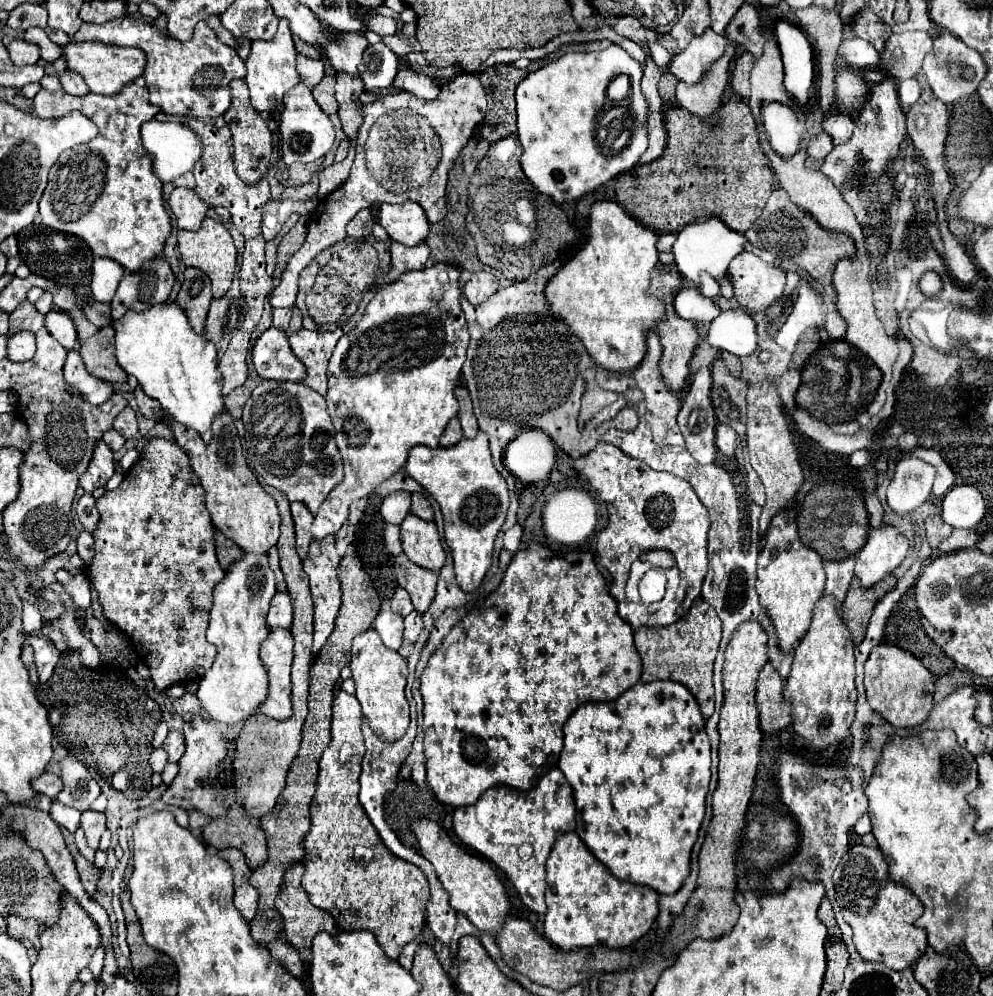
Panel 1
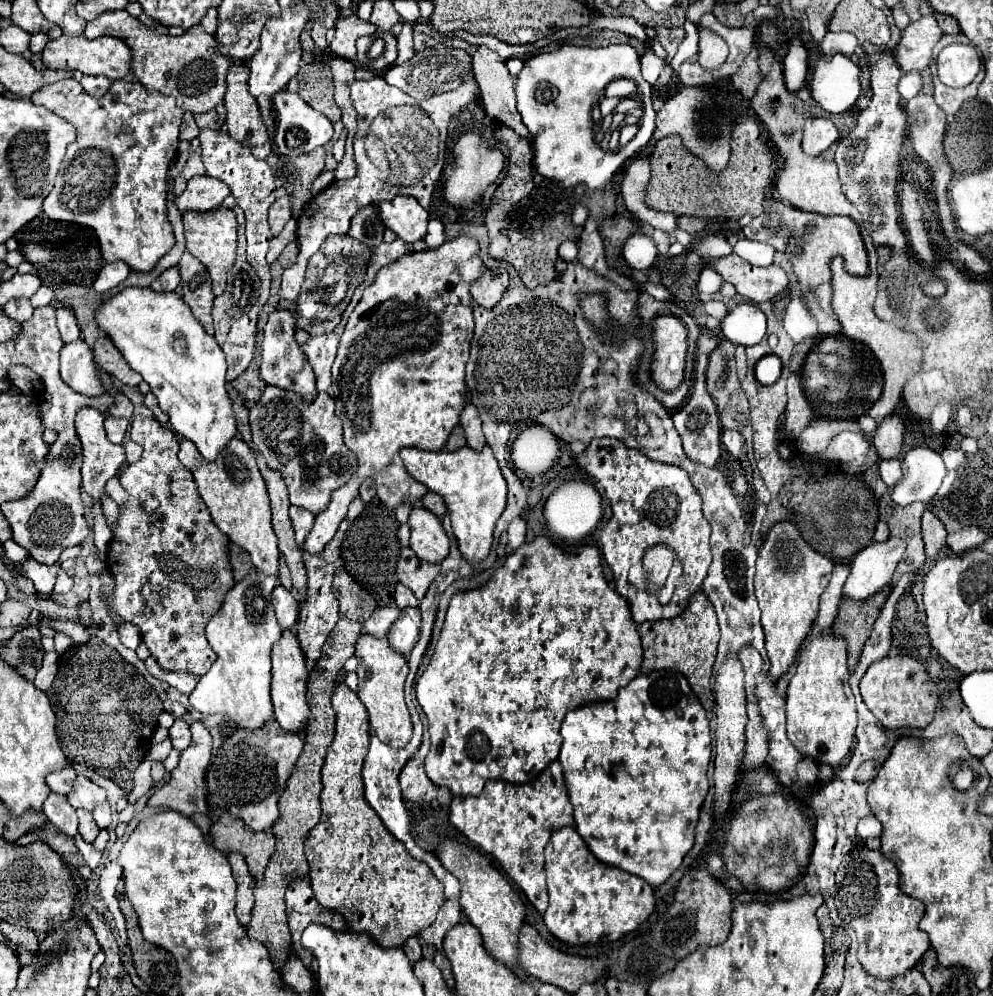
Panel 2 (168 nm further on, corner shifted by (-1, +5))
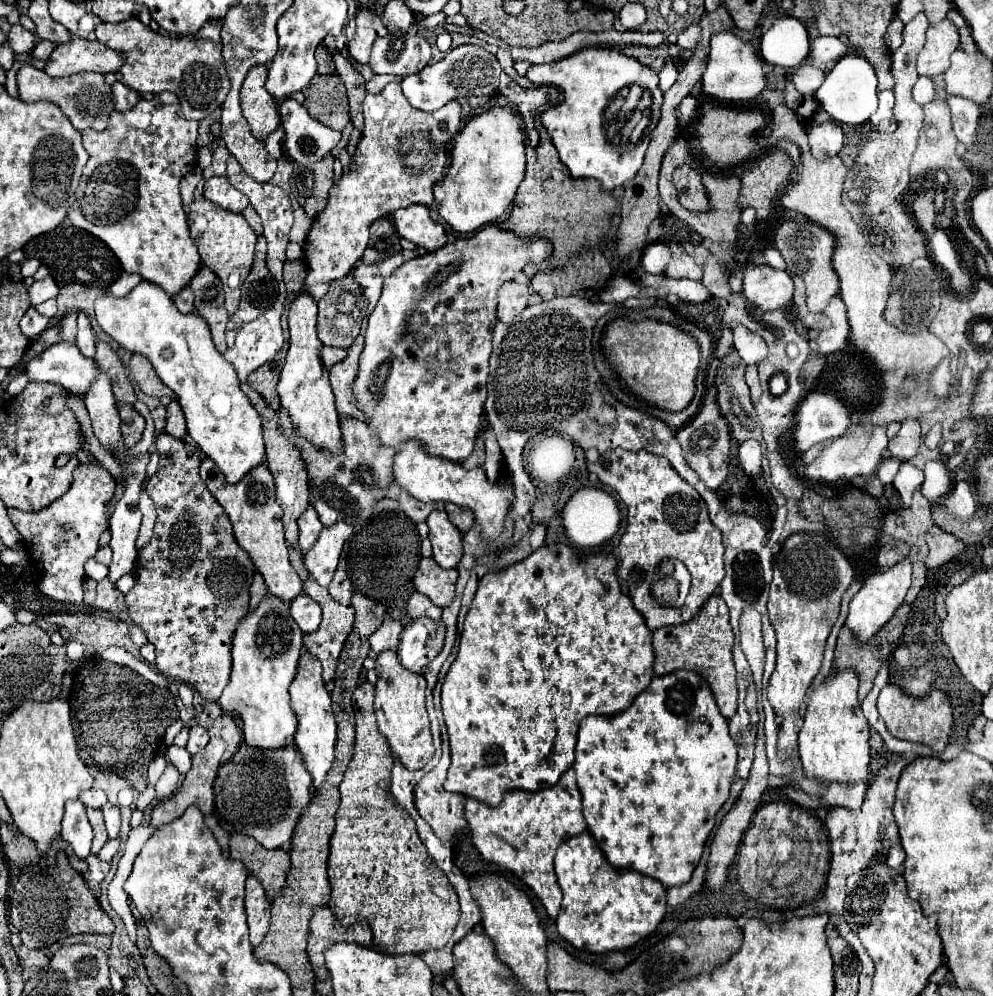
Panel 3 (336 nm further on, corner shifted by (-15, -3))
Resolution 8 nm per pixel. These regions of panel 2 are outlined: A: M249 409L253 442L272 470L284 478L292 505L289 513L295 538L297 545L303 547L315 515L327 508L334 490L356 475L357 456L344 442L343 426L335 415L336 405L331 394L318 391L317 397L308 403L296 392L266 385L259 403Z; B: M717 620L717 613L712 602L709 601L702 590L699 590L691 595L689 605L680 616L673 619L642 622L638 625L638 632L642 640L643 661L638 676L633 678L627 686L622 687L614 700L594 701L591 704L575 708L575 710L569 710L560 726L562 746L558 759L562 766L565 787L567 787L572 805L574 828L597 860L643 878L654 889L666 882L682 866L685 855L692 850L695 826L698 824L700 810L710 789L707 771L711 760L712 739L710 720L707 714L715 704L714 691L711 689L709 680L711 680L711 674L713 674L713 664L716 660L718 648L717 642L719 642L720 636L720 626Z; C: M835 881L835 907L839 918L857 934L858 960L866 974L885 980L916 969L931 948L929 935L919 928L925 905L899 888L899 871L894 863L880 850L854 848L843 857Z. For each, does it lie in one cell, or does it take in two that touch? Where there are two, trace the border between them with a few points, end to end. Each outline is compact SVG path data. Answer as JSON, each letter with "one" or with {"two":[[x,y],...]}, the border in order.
{"A":{"two":[[292,505],[296,504],[304,507],[314,515]]},"B":{"two":[[639,673],[656,669],[679,671],[707,713]]},"C":"one"}

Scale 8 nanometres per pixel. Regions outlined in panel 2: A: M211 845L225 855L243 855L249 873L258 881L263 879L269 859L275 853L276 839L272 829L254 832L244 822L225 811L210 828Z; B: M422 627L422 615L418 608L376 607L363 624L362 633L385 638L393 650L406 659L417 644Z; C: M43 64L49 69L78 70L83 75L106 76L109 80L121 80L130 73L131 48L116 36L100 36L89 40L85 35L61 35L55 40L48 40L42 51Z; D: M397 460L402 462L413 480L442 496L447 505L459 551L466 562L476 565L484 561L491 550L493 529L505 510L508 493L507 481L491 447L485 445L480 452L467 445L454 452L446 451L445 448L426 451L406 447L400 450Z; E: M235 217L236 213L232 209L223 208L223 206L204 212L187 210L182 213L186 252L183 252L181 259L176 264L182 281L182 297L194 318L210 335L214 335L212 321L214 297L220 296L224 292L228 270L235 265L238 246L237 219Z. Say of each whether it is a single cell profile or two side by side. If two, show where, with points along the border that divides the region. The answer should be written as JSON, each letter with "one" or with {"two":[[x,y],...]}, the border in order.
{"A":"one","B":{"two":[[400,609],[396,620],[388,628],[387,636]]},"C":"one","D":"one","E":{"two":[[186,252],[191,253],[208,272],[211,280],[211,291],[214,296]]}}

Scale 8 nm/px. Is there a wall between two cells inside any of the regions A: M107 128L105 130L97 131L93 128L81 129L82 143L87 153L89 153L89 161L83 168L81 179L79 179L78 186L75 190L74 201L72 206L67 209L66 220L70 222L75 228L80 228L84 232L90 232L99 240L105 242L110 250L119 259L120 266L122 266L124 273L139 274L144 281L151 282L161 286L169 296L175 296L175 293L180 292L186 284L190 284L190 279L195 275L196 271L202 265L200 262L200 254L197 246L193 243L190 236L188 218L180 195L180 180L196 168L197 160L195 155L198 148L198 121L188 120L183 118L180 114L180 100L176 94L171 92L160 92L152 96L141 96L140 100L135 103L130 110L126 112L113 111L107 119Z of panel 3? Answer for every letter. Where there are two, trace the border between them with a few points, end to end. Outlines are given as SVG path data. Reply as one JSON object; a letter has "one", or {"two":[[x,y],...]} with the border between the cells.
{"A":"one"}

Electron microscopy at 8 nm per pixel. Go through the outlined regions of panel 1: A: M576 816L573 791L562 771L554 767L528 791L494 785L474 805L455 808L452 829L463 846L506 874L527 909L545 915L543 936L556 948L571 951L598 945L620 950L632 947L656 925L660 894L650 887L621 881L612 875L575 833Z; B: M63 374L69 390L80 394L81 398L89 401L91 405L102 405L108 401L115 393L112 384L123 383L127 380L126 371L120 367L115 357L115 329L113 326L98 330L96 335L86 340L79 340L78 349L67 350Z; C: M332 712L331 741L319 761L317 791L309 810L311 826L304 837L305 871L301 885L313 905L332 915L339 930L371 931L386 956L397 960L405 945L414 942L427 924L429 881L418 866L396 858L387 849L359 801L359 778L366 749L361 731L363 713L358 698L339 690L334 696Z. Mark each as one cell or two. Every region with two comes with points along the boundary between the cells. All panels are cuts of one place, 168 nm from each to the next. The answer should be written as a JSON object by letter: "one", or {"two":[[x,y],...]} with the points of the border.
{"A":{"two":[[574,832],[564,832],[551,846],[545,861],[545,914]]},"B":{"two":[[78,349],[79,357],[85,368],[94,376],[107,380],[111,384]]},"C":"one"}

